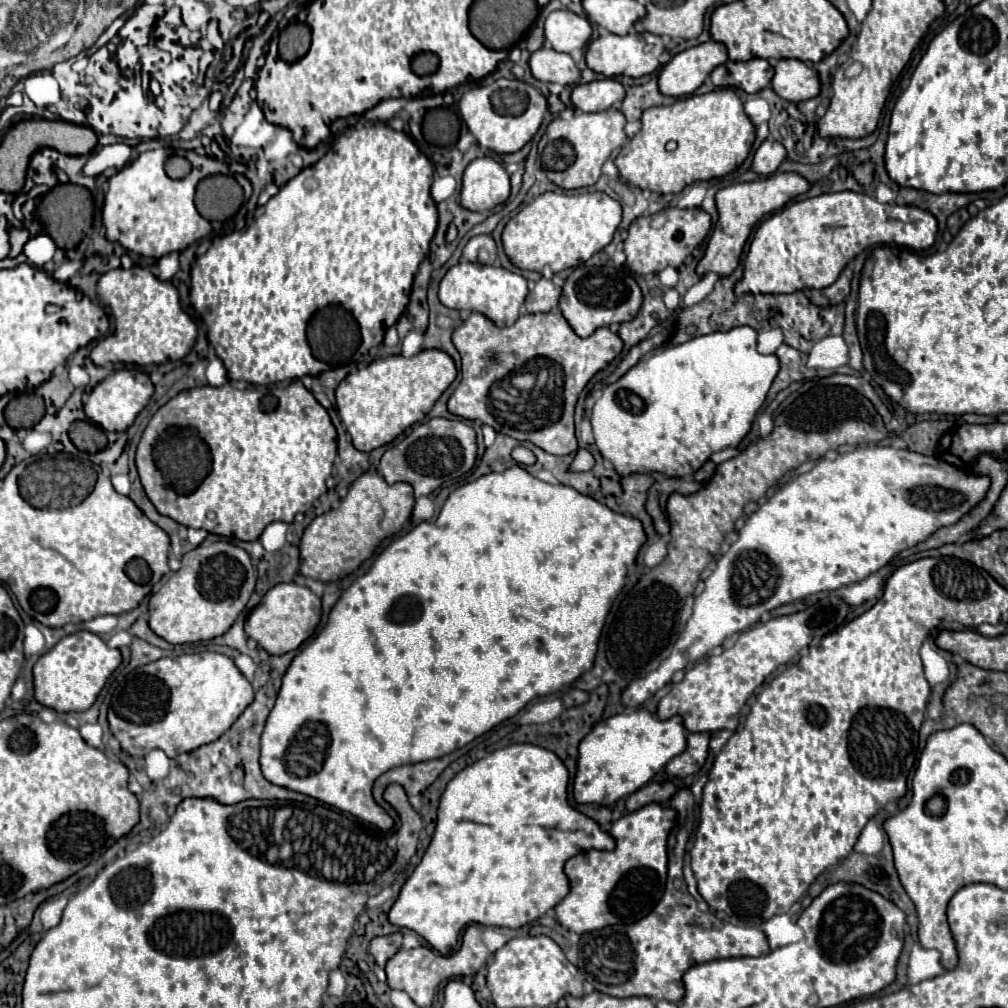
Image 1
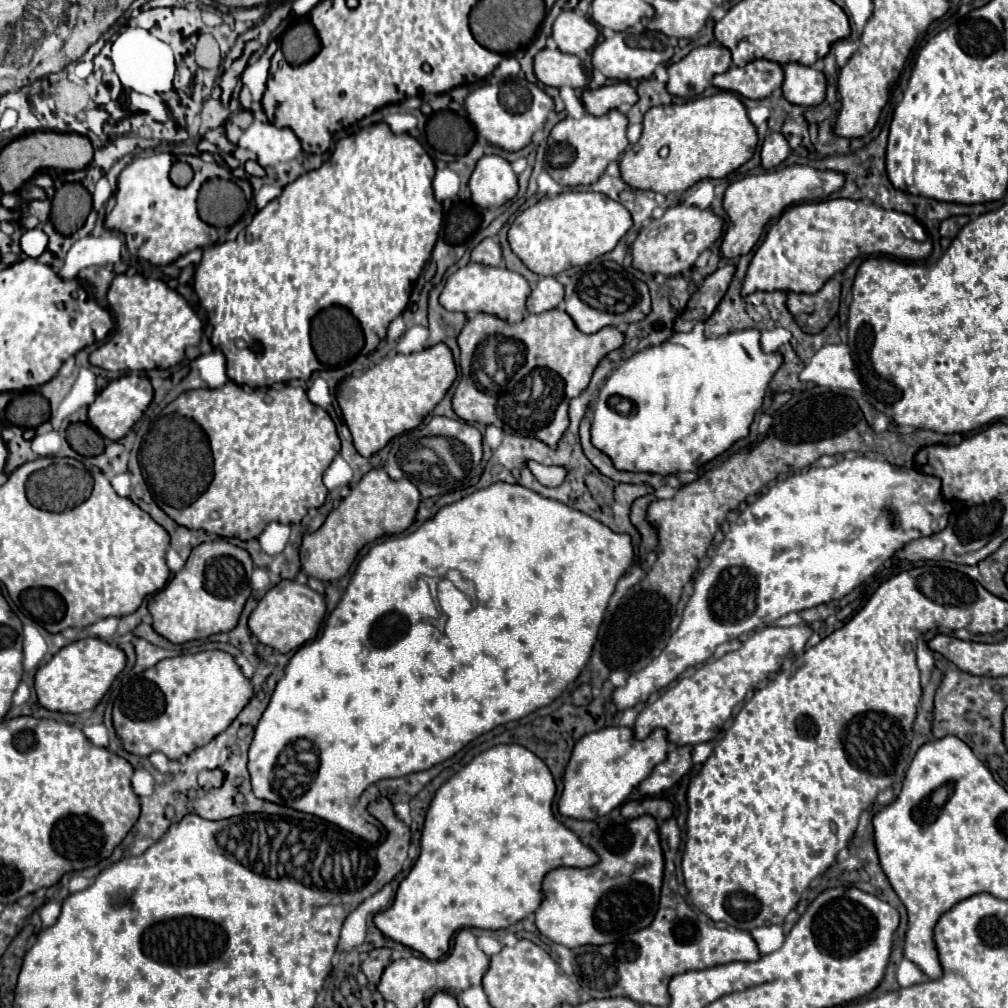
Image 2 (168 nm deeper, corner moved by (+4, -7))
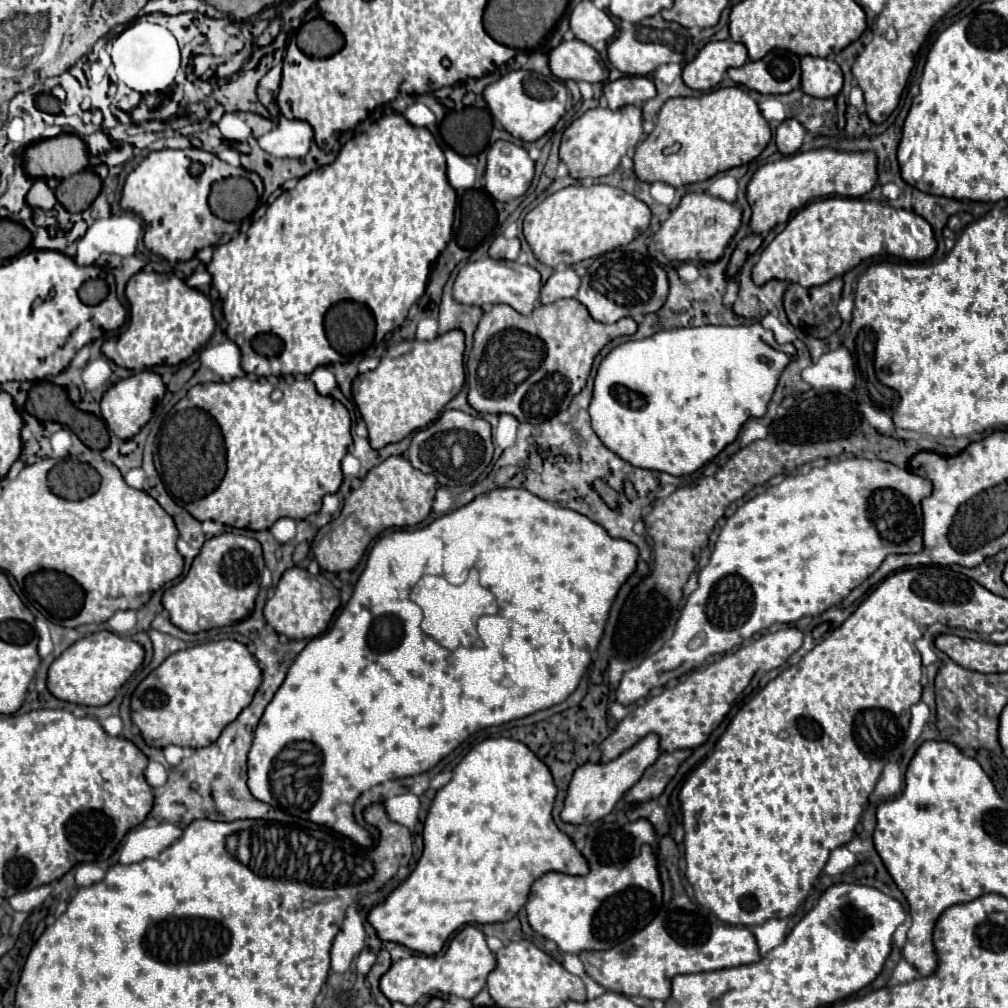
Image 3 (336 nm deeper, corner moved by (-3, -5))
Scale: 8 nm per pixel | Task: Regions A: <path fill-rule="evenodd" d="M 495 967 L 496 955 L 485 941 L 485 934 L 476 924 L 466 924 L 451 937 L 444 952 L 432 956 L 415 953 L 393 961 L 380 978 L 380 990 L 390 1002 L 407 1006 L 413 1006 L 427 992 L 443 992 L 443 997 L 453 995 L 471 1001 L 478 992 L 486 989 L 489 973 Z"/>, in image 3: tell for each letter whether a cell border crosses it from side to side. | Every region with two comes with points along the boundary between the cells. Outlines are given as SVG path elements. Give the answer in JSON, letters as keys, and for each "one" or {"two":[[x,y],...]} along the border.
{"A":"one"}

